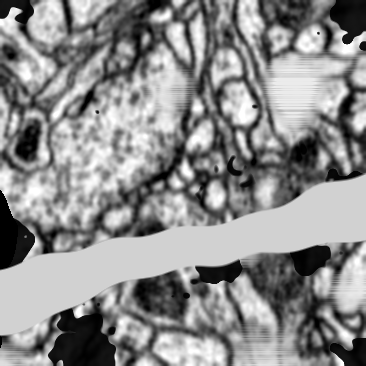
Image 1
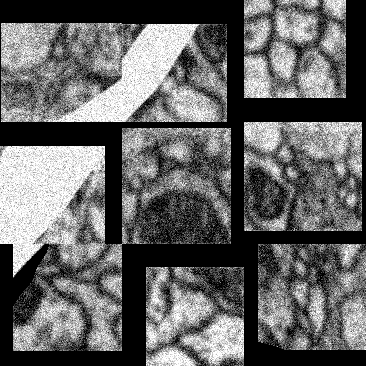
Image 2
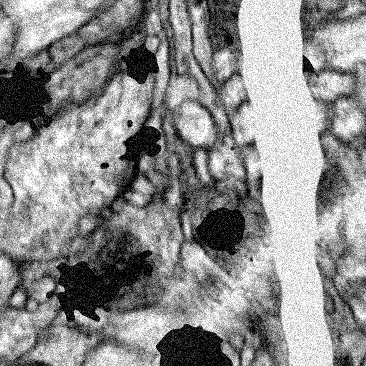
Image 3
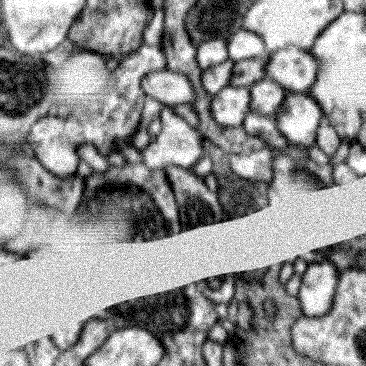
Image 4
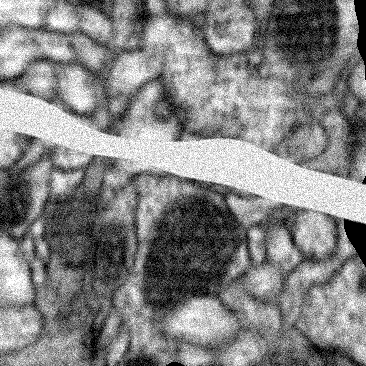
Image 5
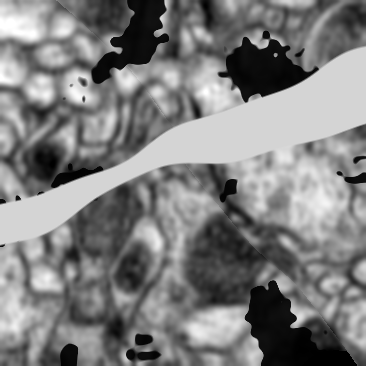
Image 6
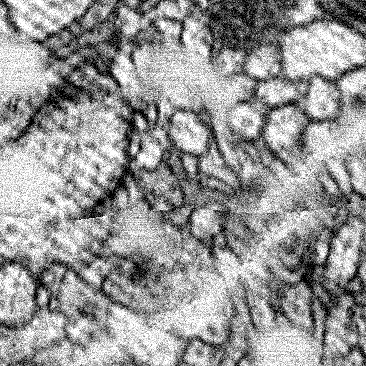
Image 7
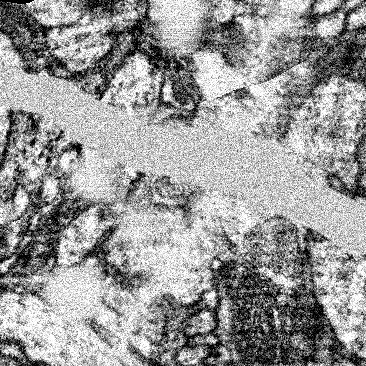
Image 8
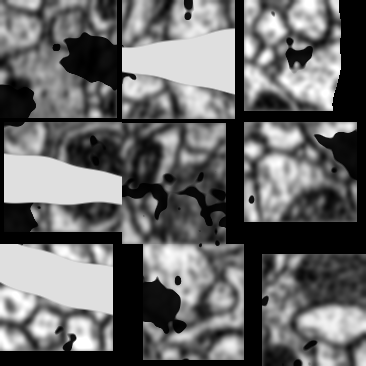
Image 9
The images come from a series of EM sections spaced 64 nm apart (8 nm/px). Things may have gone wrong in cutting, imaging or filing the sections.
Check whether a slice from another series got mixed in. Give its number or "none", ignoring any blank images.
8

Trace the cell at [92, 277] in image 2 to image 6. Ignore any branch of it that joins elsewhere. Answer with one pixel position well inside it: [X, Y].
[332, 283]

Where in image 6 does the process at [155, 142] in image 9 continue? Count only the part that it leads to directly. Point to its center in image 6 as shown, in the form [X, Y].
[47, 159]

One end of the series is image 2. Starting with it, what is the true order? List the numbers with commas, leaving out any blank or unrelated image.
2, 4, 5, 9, 6, 3, 1, 7

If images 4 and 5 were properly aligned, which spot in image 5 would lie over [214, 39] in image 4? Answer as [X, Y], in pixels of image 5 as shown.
[97, 11]

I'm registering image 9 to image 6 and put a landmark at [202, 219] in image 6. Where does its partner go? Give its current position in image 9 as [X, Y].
[296, 200]

